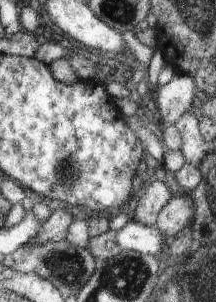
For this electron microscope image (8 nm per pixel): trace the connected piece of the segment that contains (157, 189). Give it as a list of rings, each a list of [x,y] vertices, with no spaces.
[[[155,175],[150,177],[146,183],[144,196],[139,198],[136,208],[132,210],[134,212],[132,220],[144,226],[154,226],[158,213],[172,197],[168,184],[165,184],[161,177],[158,178]]]

